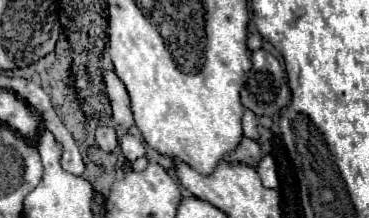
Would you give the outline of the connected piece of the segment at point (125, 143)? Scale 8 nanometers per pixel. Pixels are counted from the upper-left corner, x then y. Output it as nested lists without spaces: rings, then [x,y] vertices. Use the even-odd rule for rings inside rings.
[[[124,134],[122,138],[120,138],[120,148],[122,148],[122,152],[124,152],[124,156],[130,160],[130,162],[134,162],[136,158],[140,158],[140,156],[144,156],[144,144],[142,144],[142,140],[138,138],[138,136],[134,136],[134,134]]]

